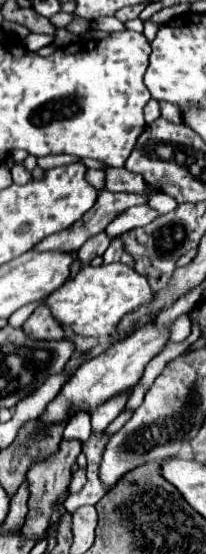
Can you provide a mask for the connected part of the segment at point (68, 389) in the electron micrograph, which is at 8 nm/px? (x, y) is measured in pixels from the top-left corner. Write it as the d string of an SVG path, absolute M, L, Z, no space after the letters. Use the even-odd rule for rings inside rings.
M152 323L146 329L140 329L140 331L132 333L128 339L118 343L114 349L90 359L84 365L80 365L78 371L60 389L56 399L50 401L48 407L44 409L44 413L38 417L40 425L50 427L50 425L56 425L56 423L66 423L74 417L70 411L74 411L74 413L78 413L78 411L92 413L96 407L100 407L102 403L112 399L116 393L132 389L140 381L142 371L148 365L148 361L166 345L166 341L168 341L168 329L158 331Z

